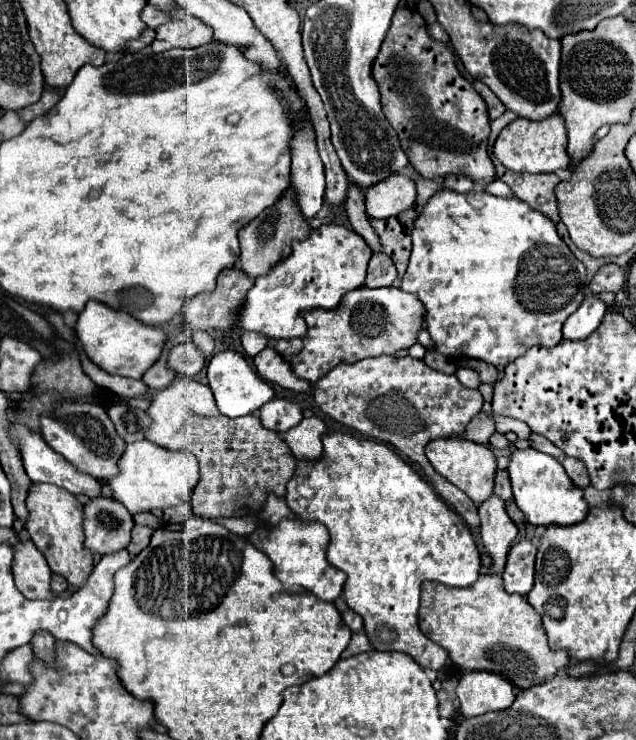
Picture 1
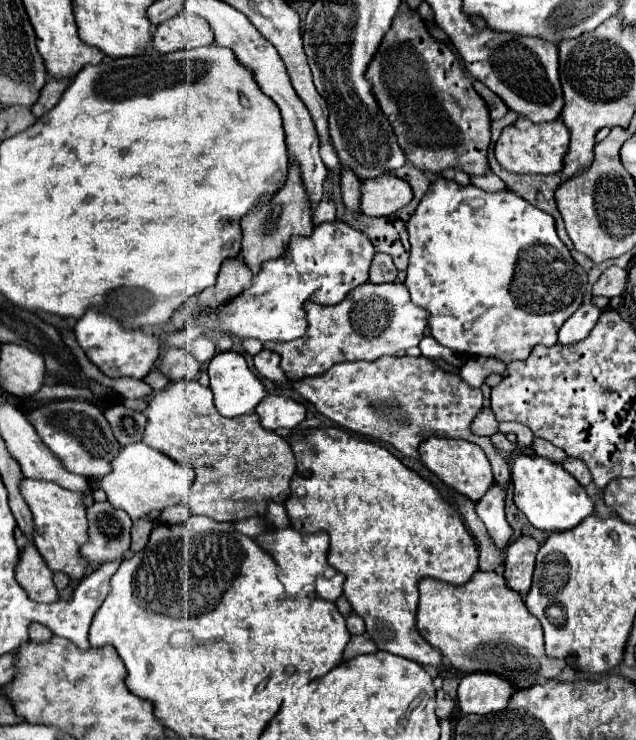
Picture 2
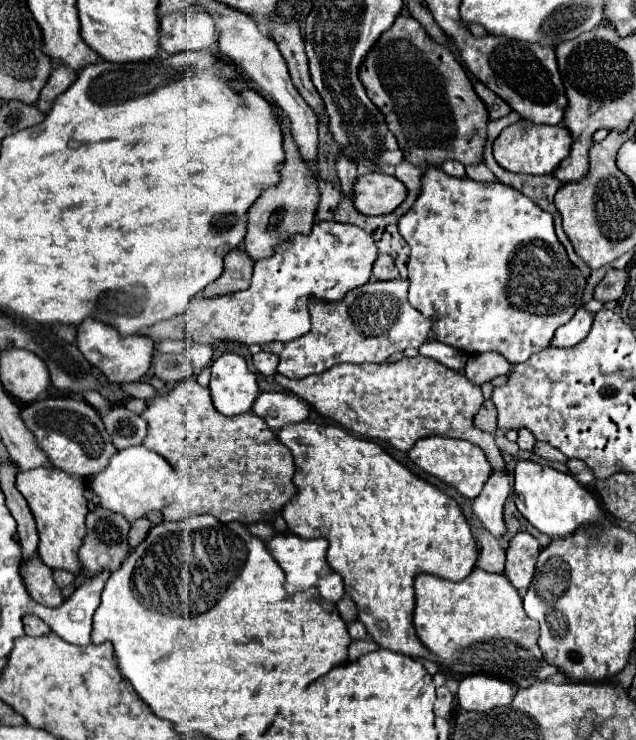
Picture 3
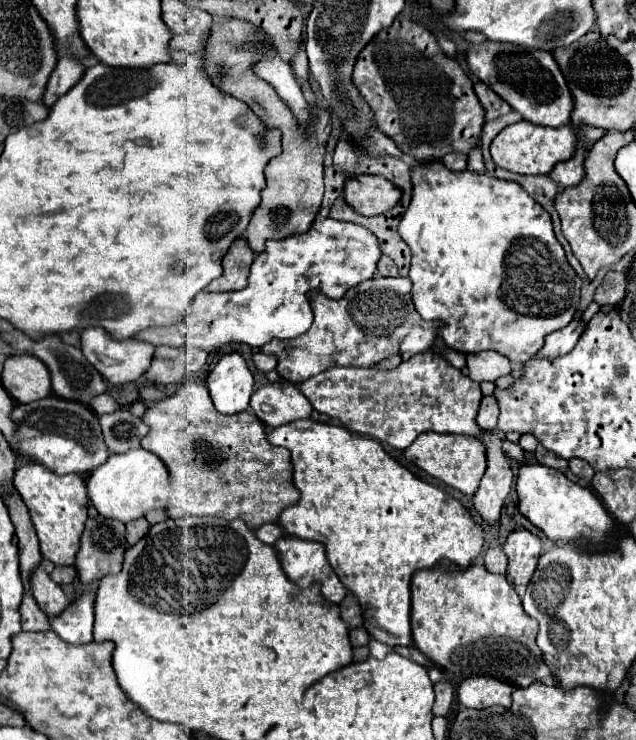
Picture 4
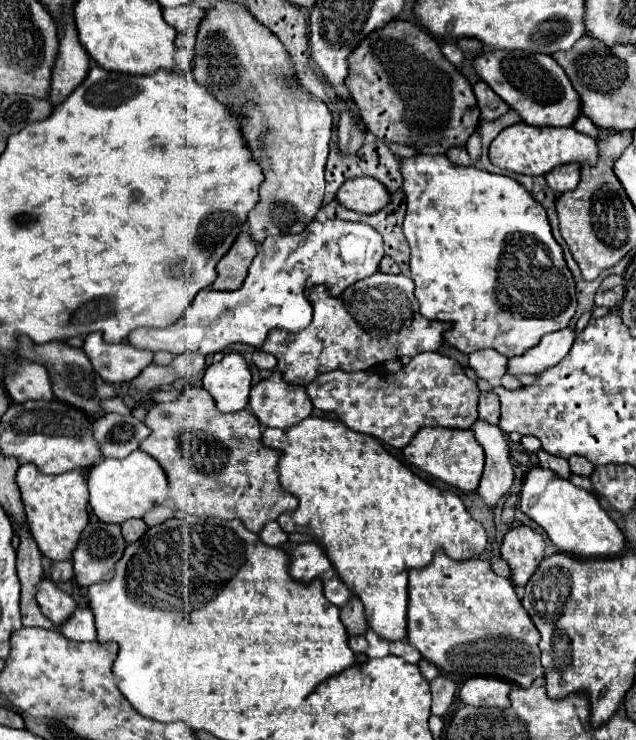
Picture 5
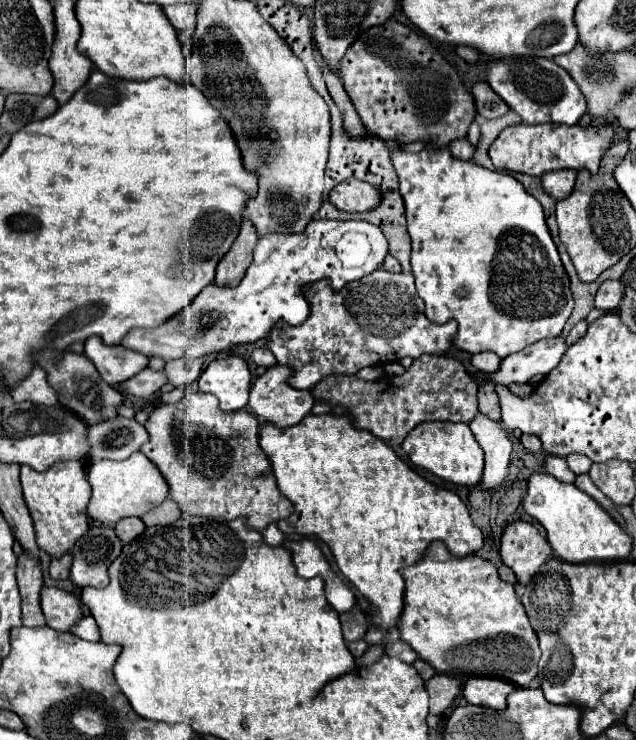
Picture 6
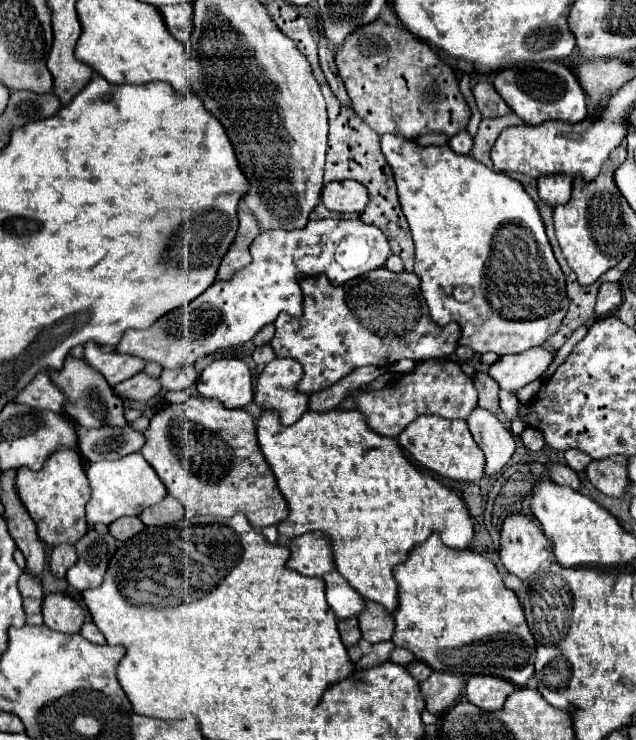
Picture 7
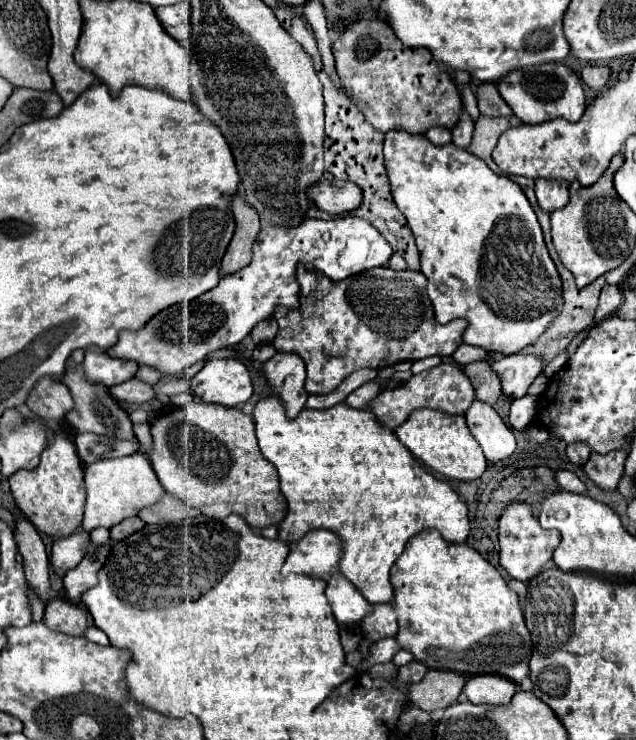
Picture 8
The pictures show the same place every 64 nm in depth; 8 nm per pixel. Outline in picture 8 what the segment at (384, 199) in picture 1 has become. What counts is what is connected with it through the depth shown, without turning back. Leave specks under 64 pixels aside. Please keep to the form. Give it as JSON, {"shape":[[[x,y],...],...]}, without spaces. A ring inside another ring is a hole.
{"shape":[[[322,180],[308,190],[310,200],[324,212],[344,214],[362,204],[362,190],[354,182]]]}

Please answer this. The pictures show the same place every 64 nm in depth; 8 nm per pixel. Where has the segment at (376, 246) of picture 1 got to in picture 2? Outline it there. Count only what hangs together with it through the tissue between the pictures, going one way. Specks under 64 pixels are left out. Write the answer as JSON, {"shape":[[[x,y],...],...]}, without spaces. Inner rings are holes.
{"shape":[[[346,168],[342,170],[342,200],[350,212],[360,214],[360,180]]]}

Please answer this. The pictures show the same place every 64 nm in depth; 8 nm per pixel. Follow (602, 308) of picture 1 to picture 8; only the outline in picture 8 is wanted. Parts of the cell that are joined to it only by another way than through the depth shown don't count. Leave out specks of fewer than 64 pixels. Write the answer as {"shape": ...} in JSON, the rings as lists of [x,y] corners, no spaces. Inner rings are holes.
{"shape":[[[512,354],[492,362],[492,370],[502,382],[502,392],[510,398],[520,398],[544,370],[544,360],[532,354]]]}

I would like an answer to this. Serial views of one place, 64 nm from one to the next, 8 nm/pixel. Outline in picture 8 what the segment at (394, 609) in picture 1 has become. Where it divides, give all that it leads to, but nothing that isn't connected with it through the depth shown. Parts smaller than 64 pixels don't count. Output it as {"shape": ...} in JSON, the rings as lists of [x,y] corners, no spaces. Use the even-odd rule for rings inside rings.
{"shape":[[[270,396],[260,400],[254,408],[254,424],[260,450],[266,460],[270,460],[280,478],[280,490],[288,502],[288,514],[278,524],[280,540],[296,542],[310,530],[330,530],[342,540],[340,572],[360,590],[360,594],[376,602],[392,602],[394,588],[390,584],[390,568],[404,552],[410,538],[422,530],[436,528],[446,542],[462,544],[470,534],[468,508],[460,496],[450,488],[448,482],[432,476],[424,466],[420,466],[412,454],[400,444],[396,434],[380,422],[374,420],[370,410],[354,410],[350,406],[336,404],[328,410],[310,410],[298,414],[296,420],[284,416],[284,406],[278,398]]]}

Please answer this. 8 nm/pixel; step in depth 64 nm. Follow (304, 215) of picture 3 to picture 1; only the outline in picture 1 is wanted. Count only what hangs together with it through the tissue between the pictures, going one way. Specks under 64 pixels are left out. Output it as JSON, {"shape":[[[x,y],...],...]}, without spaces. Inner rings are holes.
{"shape":[[[286,192],[282,200],[278,200],[272,208],[266,208],[260,216],[256,216],[250,224],[246,224],[240,230],[240,260],[238,260],[238,268],[248,274],[252,280],[258,276],[264,276],[272,270],[272,266],[276,266],[276,262],[284,260],[290,256],[292,252],[292,240],[304,240],[310,234],[308,222],[300,216],[294,200],[292,200],[292,192]]]}

